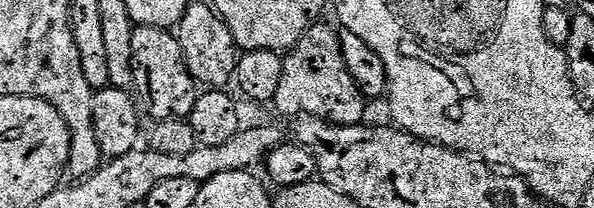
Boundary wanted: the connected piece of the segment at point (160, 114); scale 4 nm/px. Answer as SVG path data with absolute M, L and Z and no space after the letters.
M162 26L134 27L132 72L135 81L133 90L146 117L148 114L156 123L170 118L189 118L197 97L197 83L187 70L178 37L170 29Z

